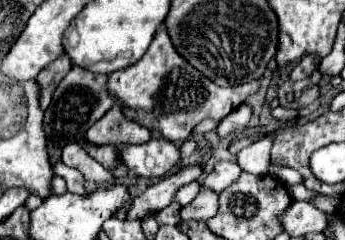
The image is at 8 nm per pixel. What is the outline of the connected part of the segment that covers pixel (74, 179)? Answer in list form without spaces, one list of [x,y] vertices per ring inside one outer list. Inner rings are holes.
[[[58,162],[54,166],[54,174],[56,176],[62,176],[68,182],[68,188],[70,188],[72,194],[80,194],[80,196],[86,196],[88,194],[86,188],[84,188],[84,176],[80,176],[80,172],[76,172],[76,170],[64,166],[62,162]]]

